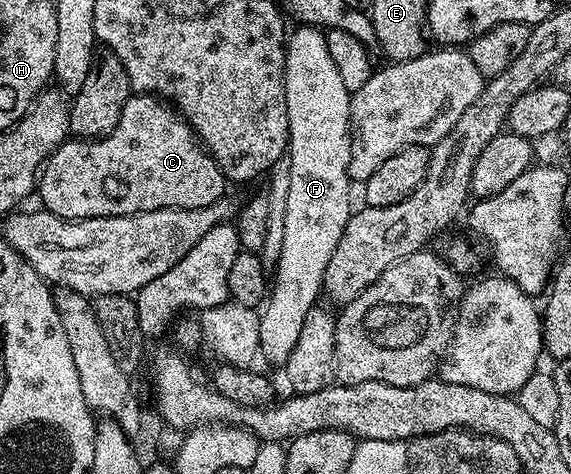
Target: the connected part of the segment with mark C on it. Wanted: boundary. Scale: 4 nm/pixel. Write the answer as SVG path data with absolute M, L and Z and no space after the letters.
M145 92L135 93L124 104L124 112L116 124L116 128L107 138L96 138L93 140L67 140L57 146L46 159L38 176L36 187L37 197L42 197L41 205L61 218L107 218L108 216L120 216L121 214L139 214L149 210L163 210L164 208L176 208L177 210L199 210L218 202L227 193L228 179L222 174L214 162L214 158L206 151L205 146L198 141L186 119L170 105L169 102Z

